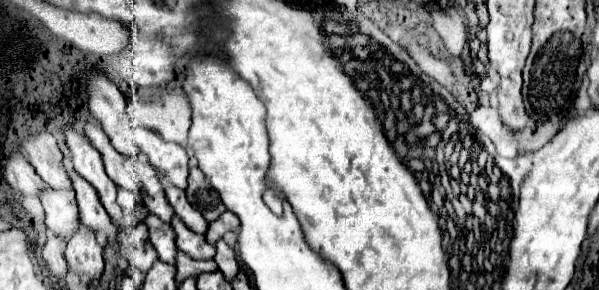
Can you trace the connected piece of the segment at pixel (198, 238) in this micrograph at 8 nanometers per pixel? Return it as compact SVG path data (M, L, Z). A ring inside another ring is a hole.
M172 216L172 222L170 224L172 224L174 232L176 232L176 246L178 246L178 250L186 252L188 256L192 256L196 260L210 260L214 256L216 248L210 246L204 240L202 234L196 234L196 232L188 230L184 226L184 222L180 218L176 218L176 216Z

